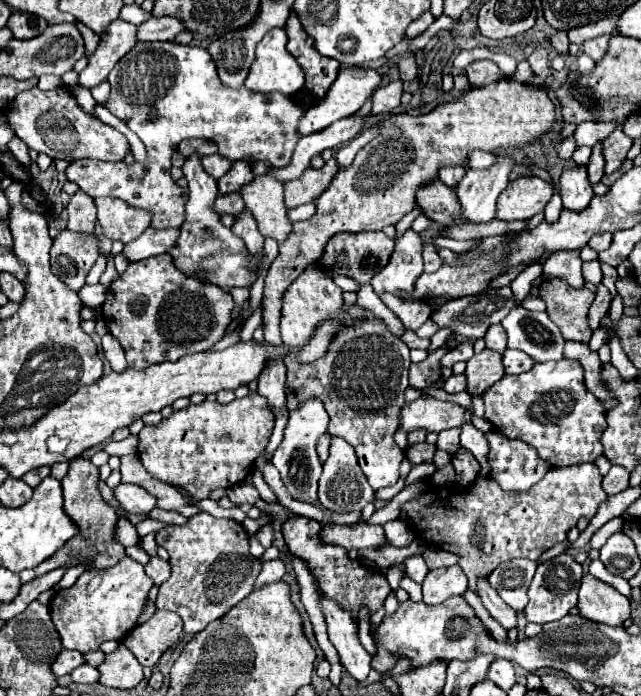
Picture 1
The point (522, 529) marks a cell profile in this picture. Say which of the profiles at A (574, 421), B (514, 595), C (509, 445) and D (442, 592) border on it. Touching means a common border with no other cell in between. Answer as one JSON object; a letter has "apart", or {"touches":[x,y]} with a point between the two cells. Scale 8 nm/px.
{"A":{"touches":[573,465]},"B":{"touches":[511,559]},"C":{"touches":[516,491]},"D":{"touches":[465,575]}}

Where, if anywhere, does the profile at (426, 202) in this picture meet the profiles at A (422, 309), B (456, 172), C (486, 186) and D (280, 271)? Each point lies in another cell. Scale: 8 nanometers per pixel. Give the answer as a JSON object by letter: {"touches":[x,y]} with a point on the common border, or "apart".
{"A":"apart","B":{"touches":[444,183]},"C":{"touches":[459,205]},"D":{"touches":[419,188]}}

